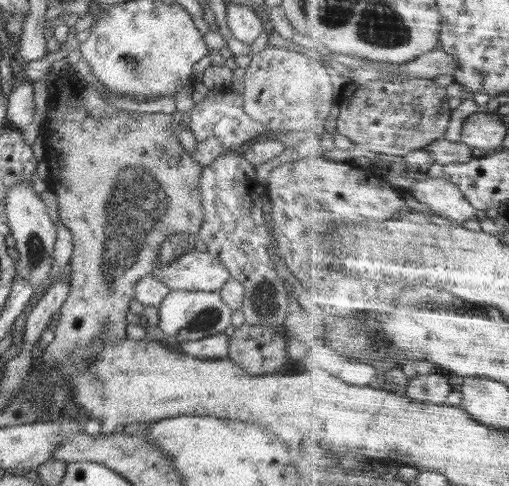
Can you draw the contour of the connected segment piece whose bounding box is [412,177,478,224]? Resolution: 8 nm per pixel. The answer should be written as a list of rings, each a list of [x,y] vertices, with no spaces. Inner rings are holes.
[[[428,177],[412,186],[412,194],[419,202],[427,204],[436,214],[451,218],[462,224],[466,220],[477,218],[478,208],[470,202],[465,192],[445,177]]]

